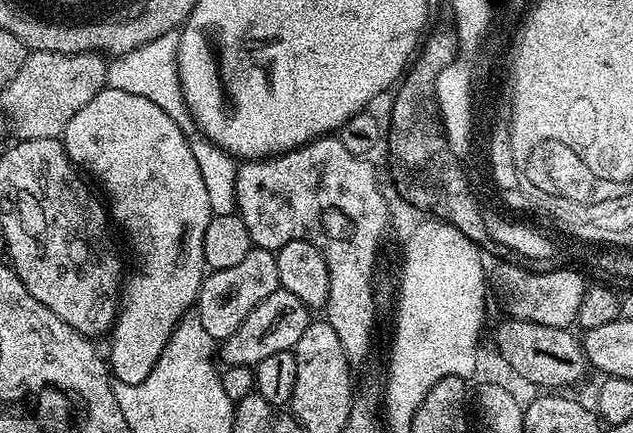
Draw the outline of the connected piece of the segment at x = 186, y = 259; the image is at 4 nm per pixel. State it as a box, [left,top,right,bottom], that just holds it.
[60,88,212,386]

